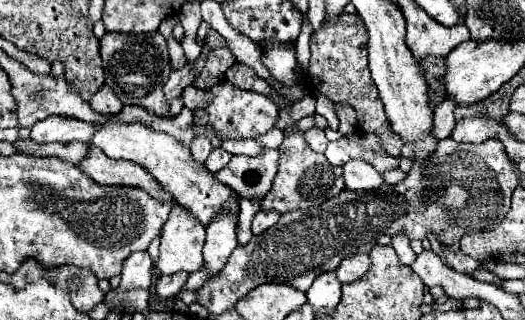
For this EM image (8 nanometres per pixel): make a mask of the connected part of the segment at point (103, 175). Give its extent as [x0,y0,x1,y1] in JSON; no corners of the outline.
[77,145,173,201]

